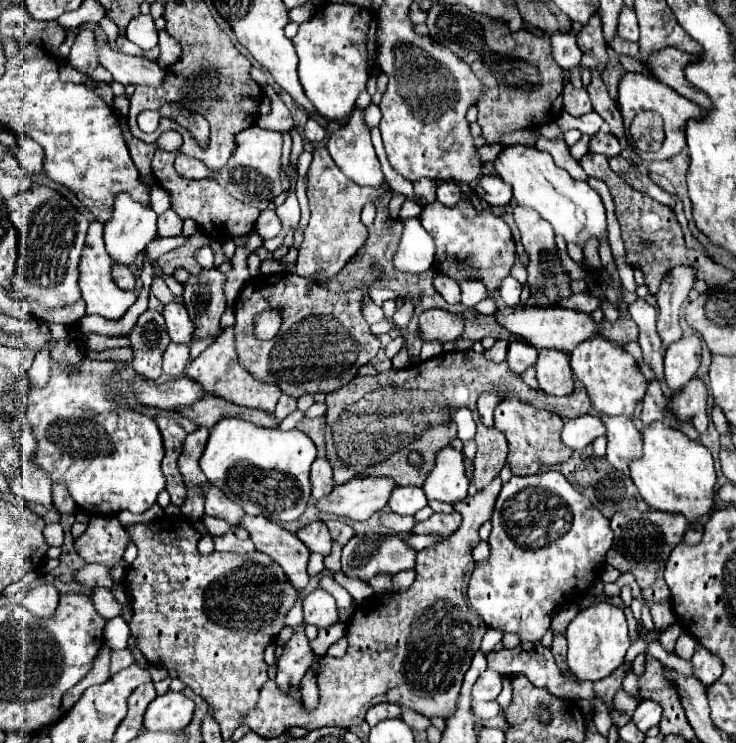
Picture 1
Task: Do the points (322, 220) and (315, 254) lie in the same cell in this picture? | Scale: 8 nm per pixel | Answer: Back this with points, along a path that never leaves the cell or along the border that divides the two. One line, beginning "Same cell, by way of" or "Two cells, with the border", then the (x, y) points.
Same cell, by way of (309, 235)

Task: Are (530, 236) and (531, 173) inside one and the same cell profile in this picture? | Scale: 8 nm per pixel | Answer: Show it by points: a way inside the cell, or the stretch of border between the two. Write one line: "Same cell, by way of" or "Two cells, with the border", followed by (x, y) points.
Two cells, with the border (513, 201), (521, 205), (522, 208), (534, 209), (534, 212), (537, 212), (543, 219), (546, 219), (553, 226), (554, 232), (556, 234)

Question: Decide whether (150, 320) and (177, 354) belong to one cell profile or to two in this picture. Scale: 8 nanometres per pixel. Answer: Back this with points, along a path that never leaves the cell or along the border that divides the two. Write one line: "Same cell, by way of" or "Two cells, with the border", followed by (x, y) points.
Two cells, with the border (163, 377), (162, 358), (165, 354), (165, 351), (167, 350), (167, 347), (172, 342)

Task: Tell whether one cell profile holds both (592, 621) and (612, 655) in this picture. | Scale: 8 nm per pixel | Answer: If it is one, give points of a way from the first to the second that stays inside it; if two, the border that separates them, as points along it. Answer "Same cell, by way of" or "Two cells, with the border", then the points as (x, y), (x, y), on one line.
Same cell, by way of (606, 645)

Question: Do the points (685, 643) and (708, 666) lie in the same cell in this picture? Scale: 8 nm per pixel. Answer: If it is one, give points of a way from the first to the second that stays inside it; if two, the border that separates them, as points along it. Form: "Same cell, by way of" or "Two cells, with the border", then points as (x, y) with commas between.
Two cells, with the border (691, 660), (693, 658), (693, 655), (695, 654), (695, 649), (698, 642)

